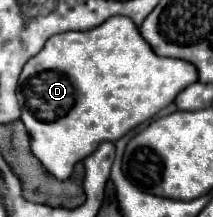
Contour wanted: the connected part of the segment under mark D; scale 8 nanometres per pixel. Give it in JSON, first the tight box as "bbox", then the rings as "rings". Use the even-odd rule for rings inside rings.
{"bbox":[18,16,196,180],"rings":[[[110,16],[104,24],[92,30],[52,36],[46,46],[26,62],[18,82],[18,102],[22,110],[20,120],[30,134],[34,156],[52,176],[66,180],[72,174],[74,164],[92,154],[100,142],[120,140],[128,130],[150,120],[154,114],[174,102],[178,92],[196,80],[196,66],[178,58],[156,56],[128,16]]]}

